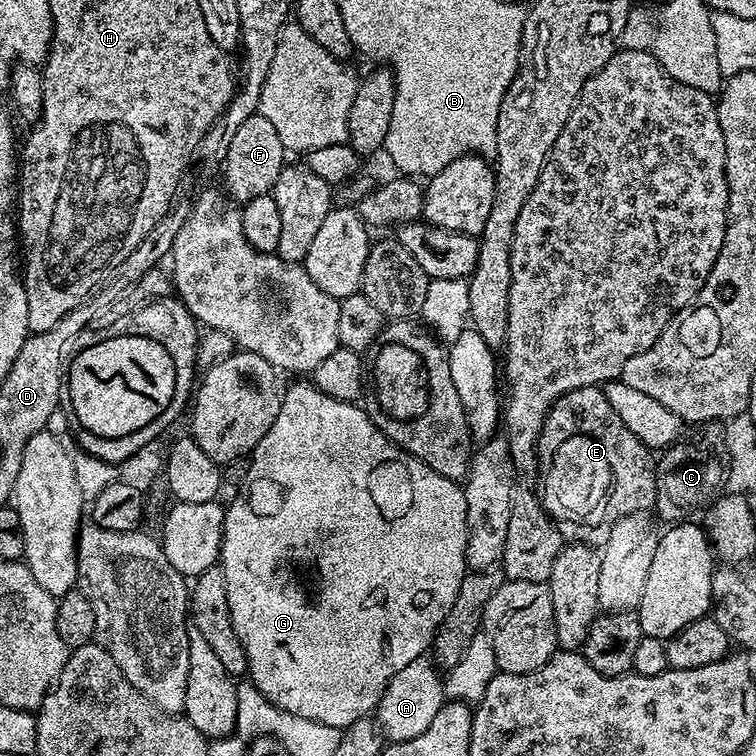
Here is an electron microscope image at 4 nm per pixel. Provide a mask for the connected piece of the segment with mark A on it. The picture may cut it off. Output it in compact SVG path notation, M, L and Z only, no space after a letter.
M419 656L403 670L398 670L387 684L376 705L376 722L381 733L393 743L409 741L426 732L438 710L445 703L443 677L431 657Z

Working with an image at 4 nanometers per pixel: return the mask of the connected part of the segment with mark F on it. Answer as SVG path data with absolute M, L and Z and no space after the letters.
M259 114L246 118L246 122L238 126L238 131L230 141L230 150L226 150L226 158L222 165L223 191L233 201L240 200L236 202L247 202L259 196L269 195L274 182L278 182L278 174L282 174L286 166L284 156L286 157L286 150L282 146L282 138L278 138L270 121Z

